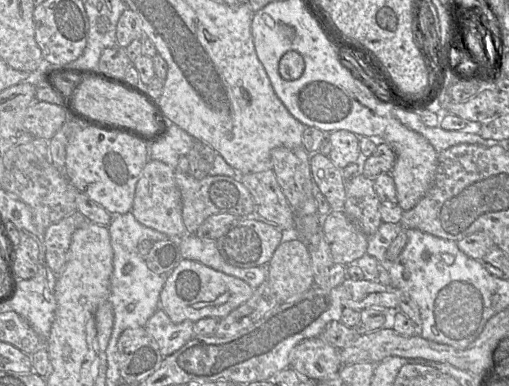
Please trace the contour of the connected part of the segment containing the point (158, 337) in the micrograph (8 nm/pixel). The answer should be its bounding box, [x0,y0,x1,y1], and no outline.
[144,308,194,357]

